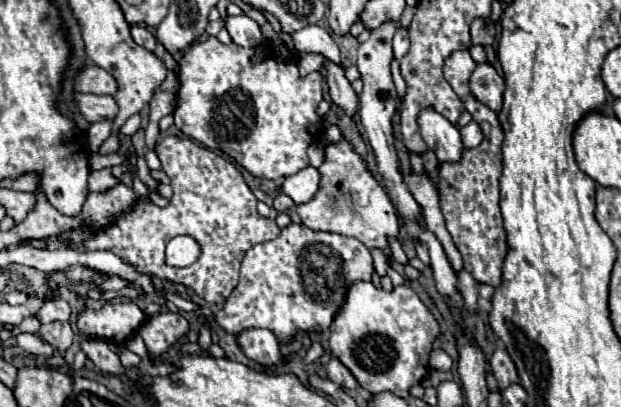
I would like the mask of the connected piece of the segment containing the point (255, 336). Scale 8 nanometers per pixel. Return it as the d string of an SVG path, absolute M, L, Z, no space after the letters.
M245 329L235 335L239 349L261 365L273 365L279 361L279 339L267 329Z

